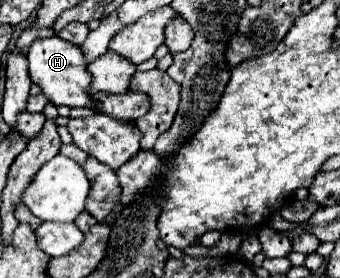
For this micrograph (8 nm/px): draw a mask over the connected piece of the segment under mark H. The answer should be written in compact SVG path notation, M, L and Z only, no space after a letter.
M51 36L51 38L43 38L43 40L35 40L35 44L31 46L31 52L27 54L29 60L29 72L31 72L31 80L35 84L39 84L43 88L43 94L55 104L55 106L85 106L85 108L97 108L99 100L95 100L87 90L91 86L91 72L87 70L87 62L85 62L85 54L81 50L81 46L65 42L59 36Z

